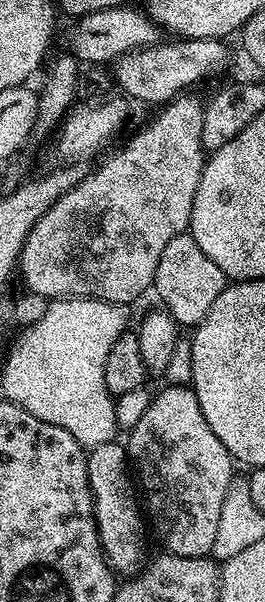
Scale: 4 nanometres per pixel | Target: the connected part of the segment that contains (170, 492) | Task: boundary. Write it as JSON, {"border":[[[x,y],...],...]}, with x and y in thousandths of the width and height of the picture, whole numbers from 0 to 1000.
{"border":[[[630,640],[619,645],[619,650],[581,651],[547,691],[547,706],[475,718],[479,759],[517,791],[566,874],[574,869],[589,885],[600,887],[600,902],[615,907],[604,910],[649,922],[781,925],[796,922],[804,897],[819,894],[834,839],[849,834],[849,819],[879,794],[872,784],[879,764],[849,739],[819,733],[819,719],[789,713],[789,699],[774,699],[774,686],[758,686],[758,673],[732,648],[706,640]]]}

